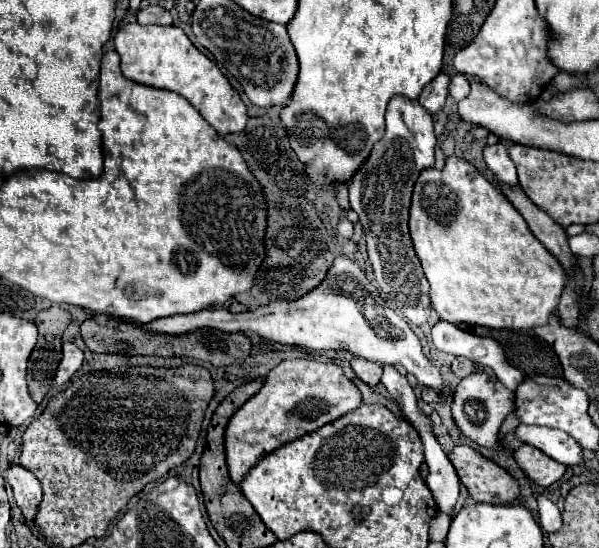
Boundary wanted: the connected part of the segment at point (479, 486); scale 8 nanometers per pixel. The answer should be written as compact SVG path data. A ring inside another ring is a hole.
M455 446L449 452L449 460L453 462L461 482L467 486L469 496L475 502L511 504L517 500L517 480L471 446Z

